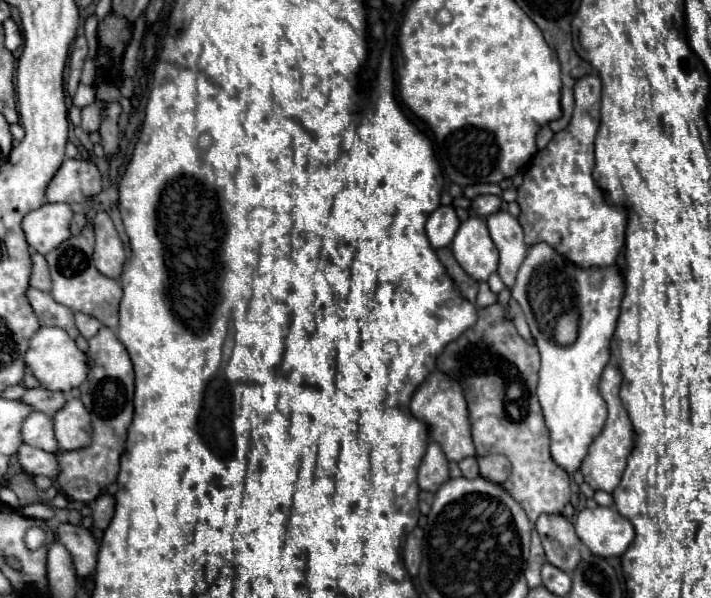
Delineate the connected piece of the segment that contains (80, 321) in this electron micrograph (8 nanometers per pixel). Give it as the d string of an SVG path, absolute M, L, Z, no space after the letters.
M75 313L75 325L77 325L79 333L85 339L91 339L99 331L99 327L101 327L101 323L97 319L93 319L89 315L81 315L81 313Z

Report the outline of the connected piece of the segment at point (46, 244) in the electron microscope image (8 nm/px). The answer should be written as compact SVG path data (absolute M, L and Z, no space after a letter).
M45 203L39 209L29 211L21 223L29 247L41 255L59 247L71 237L71 217L73 211L67 203Z

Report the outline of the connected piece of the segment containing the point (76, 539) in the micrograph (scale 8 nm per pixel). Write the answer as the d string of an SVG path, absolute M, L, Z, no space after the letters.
M63 523L57 529L59 543L65 545L65 549L71 553L73 569L79 579L87 579L97 565L97 543L93 535L85 527L75 527L71 523Z

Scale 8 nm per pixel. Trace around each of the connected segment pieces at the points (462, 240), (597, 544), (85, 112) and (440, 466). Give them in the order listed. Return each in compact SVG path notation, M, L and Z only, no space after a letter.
M469 217L461 223L451 249L457 263L475 281L487 281L497 271L497 247L493 247L487 225L479 217Z
M611 507L583 509L575 519L575 531L597 557L619 557L635 539L633 525Z
M95 101L93 105L81 109L81 129L85 133L93 133L101 125L101 107L105 107L105 105Z
M429 443L423 463L419 467L419 487L423 491L431 491L435 493L445 481L449 479L449 469L447 469L447 459L441 451L441 447L437 447L437 443Z

